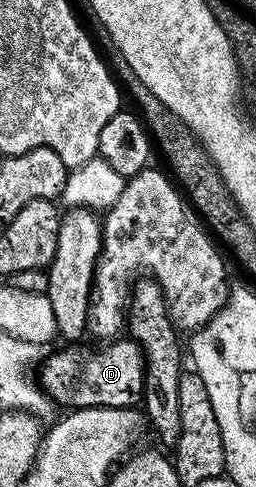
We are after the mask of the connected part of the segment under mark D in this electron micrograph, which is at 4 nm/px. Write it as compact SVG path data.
M119 338L106 346L99 346L99 349L91 348L88 352L82 352L79 346L67 346L64 352L49 357L47 365L43 368L41 388L56 405L64 404L67 410L81 408L138 409L143 403L143 387L146 381L146 361L142 349L130 338Z

